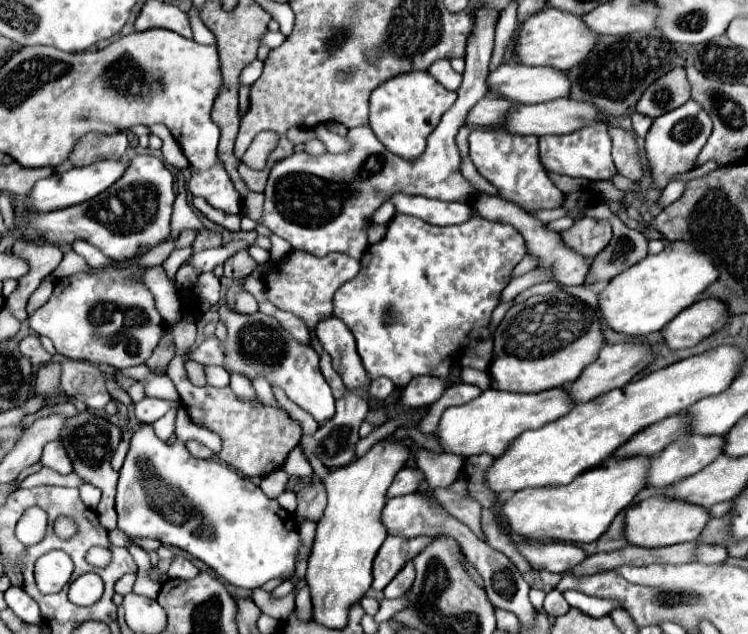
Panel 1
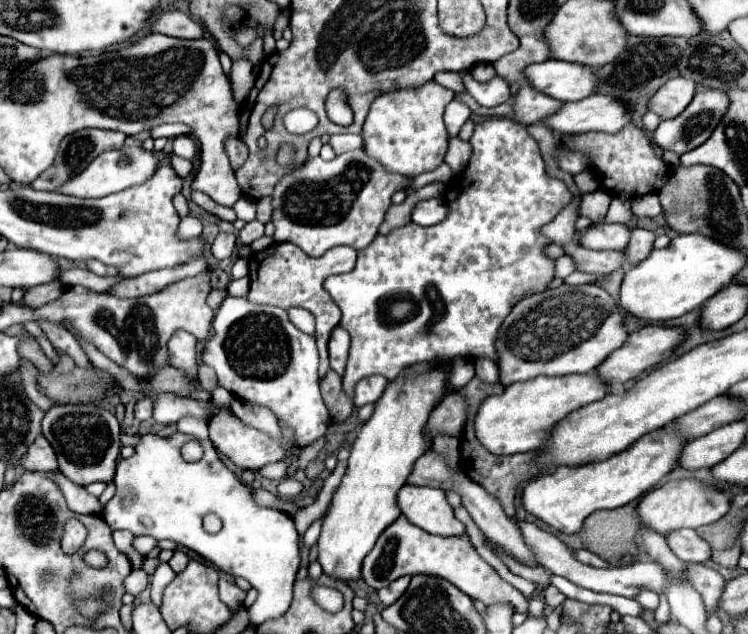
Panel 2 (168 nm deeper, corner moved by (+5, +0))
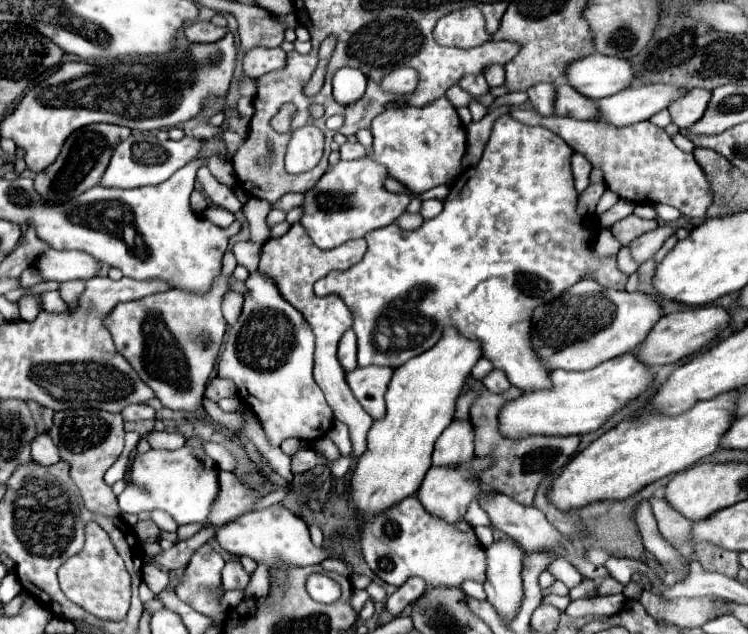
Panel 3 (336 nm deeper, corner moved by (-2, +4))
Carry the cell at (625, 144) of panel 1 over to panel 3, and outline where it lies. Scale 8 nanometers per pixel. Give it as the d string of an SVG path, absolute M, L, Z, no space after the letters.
M515 108L510 115L519 122L539 124L559 134L575 152L583 154L593 168L603 170L609 190L623 200L639 204L671 204L689 218L705 218L709 206L713 204L711 184L703 168L699 168L695 156L679 150L669 134L651 122L639 122L627 128L611 128L611 124L599 124L597 120L583 122L561 116L543 118L535 110Z

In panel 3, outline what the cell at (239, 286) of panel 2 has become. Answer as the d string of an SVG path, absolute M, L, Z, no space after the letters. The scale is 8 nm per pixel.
M253 240L237 242L233 246L233 254L235 254L235 258L237 258L239 264L247 266L249 272L255 272L257 270L257 264L259 264L259 256L261 256L261 246L263 244L257 244Z

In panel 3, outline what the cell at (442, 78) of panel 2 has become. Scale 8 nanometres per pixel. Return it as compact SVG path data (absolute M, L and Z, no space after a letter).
M465 76L465 78L459 82L459 86L461 86L463 90L467 90L471 96L483 96L483 94L489 92L489 84L485 82L483 76Z

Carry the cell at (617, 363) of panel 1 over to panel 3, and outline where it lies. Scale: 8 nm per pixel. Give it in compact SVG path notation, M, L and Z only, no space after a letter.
M709 304L703 308L691 308L685 312L667 314L653 326L647 340L635 352L639 352L637 354L639 360L645 362L647 366L679 362L681 358L703 350L711 340L715 340L729 326L729 322L731 322L731 314L725 308L715 306L715 304Z

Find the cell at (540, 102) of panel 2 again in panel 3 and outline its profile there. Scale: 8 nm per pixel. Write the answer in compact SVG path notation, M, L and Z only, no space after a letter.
M557 86L555 114L577 120L595 120L595 100L579 94L571 86Z

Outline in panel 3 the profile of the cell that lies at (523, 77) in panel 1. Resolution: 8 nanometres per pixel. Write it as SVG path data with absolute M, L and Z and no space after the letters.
M593 54L571 62L565 76L575 90L587 98L599 100L631 86L635 70L631 68L631 60Z

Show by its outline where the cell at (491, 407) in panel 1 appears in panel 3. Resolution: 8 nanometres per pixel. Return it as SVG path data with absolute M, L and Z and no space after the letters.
M629 352L585 372L553 370L551 380L553 388L523 392L521 398L503 406L499 414L499 430L505 436L519 440L531 434L571 436L595 432L625 404L639 398L653 384L655 376L647 364L639 362L635 352Z

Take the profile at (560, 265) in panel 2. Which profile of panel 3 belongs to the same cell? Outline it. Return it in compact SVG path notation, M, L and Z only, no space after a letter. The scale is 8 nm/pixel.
M601 228L597 244L595 244L595 252L599 256L613 256L619 252L619 248L621 248L621 244L619 244L619 240L615 240L611 228Z

